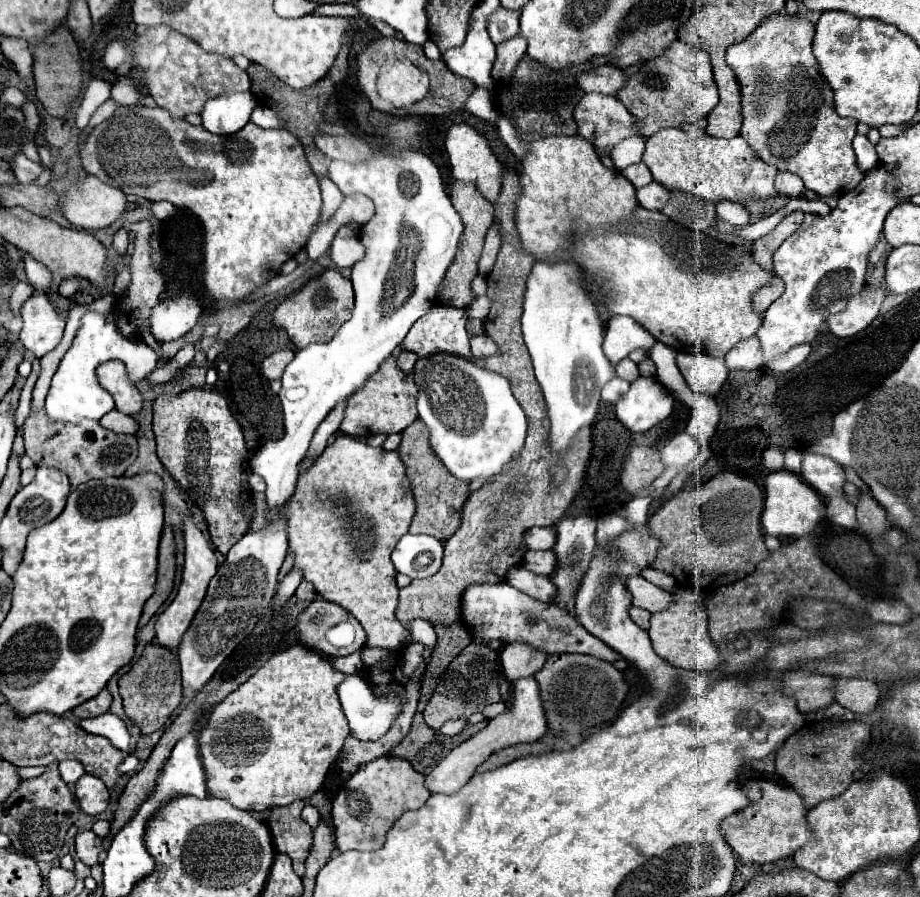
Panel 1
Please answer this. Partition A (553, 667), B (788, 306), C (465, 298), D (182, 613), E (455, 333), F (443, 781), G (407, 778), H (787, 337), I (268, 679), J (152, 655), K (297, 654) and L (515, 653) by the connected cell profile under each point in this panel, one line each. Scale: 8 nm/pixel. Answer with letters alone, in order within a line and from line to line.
A
B H
C
D
E
F
G
I K
J
L

